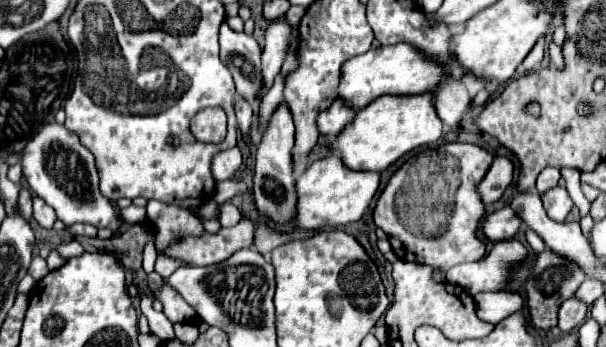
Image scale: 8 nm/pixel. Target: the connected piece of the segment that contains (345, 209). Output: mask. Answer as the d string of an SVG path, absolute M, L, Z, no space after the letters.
M336 155L314 161L296 181L296 229L320 229L320 227L338 227L352 221L360 221L368 209L376 189L380 185L380 173L358 173L342 165Z

